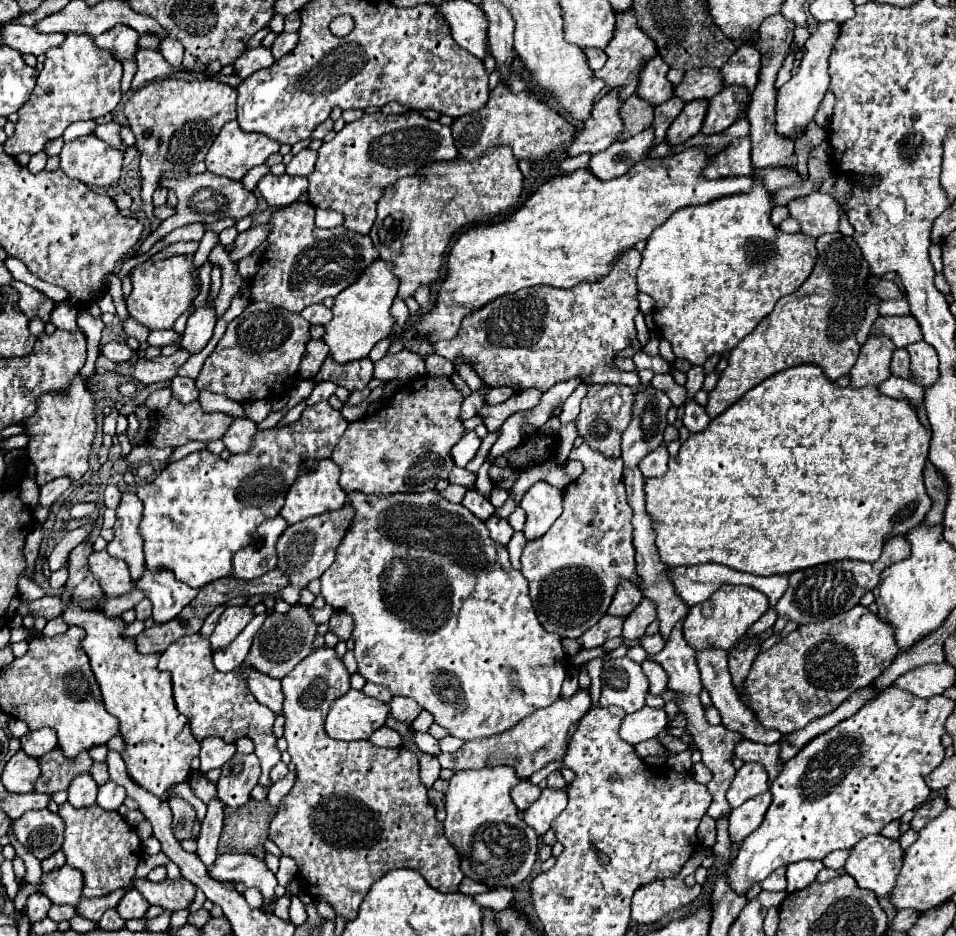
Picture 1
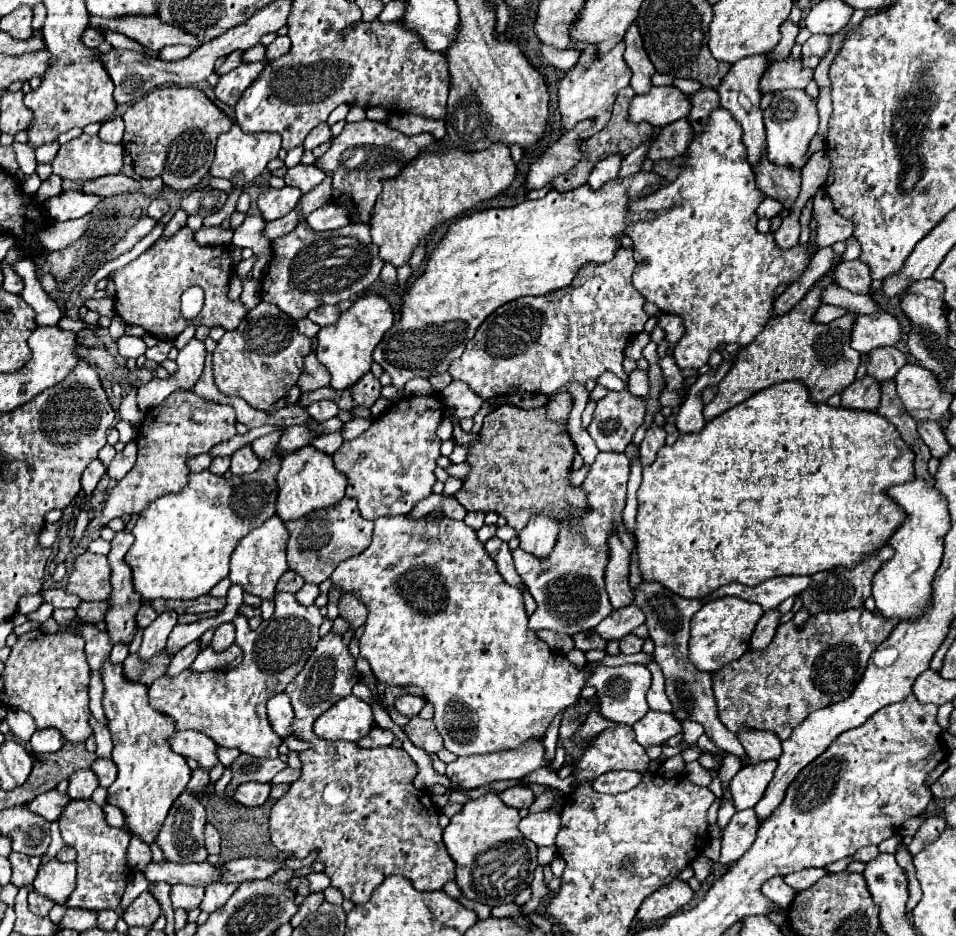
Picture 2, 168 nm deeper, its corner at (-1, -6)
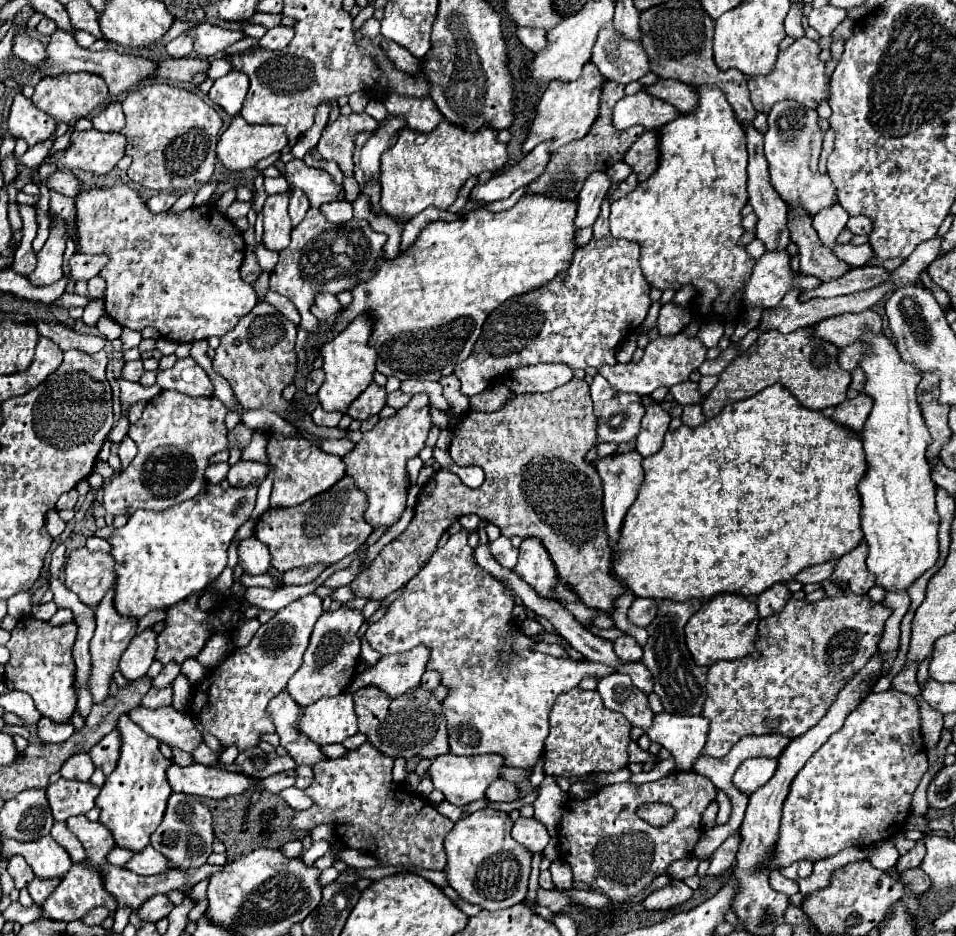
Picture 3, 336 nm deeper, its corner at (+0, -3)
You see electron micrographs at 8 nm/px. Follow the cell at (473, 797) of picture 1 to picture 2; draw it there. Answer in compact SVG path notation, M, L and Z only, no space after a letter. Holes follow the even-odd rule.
M496 791L466 801L462 811L450 819L450 825L444 829L444 845L456 861L456 883L468 899L496 907L512 903L514 897L532 883L538 865L536 845L518 833L518 823L518 809L502 803Z

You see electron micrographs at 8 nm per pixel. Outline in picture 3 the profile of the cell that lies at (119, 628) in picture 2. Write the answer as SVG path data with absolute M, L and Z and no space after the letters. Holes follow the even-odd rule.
M113 588L105 594L105 598L95 608L95 620L97 620L97 628L95 628L95 634L89 642L91 678L87 684L91 686L91 696L95 698L95 704L99 704L99 702L105 702L105 698L109 696L109 684L111 684L113 674L117 670L117 662L119 662L121 654L125 652L125 648L129 646L131 638L135 636L137 622L135 622L135 618L123 618L121 614L117 614L117 610L113 606Z

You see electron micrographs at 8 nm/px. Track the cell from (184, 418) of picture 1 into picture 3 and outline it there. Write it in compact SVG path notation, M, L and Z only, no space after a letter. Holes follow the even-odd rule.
M161 390L155 398L151 398L141 414L141 418L129 426L127 436L137 444L137 456L133 462L115 478L111 478L103 488L103 508L113 514L131 516L135 510L167 510L177 506L179 502L197 496L197 492L205 486L205 468L209 466L209 458L227 448L227 428L225 428L227 408L215 398L191 398L183 392Z

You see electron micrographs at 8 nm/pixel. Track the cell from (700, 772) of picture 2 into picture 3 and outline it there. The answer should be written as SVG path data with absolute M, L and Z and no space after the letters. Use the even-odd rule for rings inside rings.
M717 790L717 804L719 804L719 814L717 814L717 824L725 824L731 816L731 800L723 790Z

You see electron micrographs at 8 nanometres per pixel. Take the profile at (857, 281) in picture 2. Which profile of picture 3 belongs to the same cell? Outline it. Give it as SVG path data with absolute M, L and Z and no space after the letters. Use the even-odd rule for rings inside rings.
M791 216L789 218L789 230L791 240L799 248L801 258L801 272L805 276L815 276L819 280L831 280L843 276L847 270L851 270L849 264L841 262L829 248L825 248L811 226L811 220L805 216Z

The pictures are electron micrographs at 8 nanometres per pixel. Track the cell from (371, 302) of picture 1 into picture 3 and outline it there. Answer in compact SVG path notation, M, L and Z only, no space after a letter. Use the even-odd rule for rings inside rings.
M357 316L343 332L339 332L331 342L327 342L321 348L323 358L323 370L325 370L325 382L321 384L317 398L323 410L327 412L347 412L351 402L373 382L375 374L375 362L377 354L371 346L367 346L367 340L371 336L371 320L367 316Z

